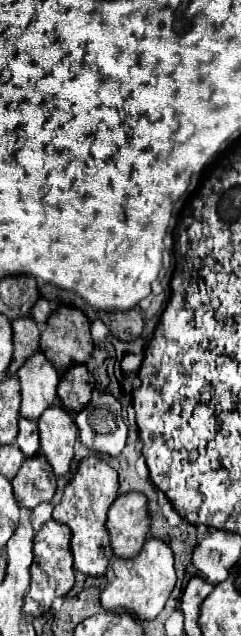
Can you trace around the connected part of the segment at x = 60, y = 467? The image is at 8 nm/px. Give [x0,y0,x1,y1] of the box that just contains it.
[38,405,78,477]

